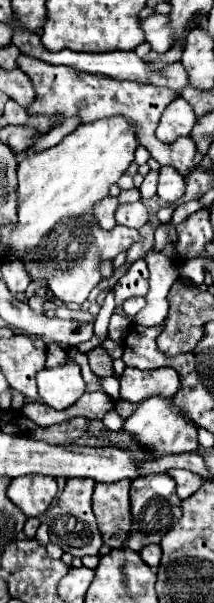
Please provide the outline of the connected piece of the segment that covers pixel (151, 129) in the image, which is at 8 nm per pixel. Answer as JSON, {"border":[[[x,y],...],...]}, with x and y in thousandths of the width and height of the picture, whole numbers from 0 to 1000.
{"border":[[[89,90],[79,109],[117,123],[136,123],[136,129],[154,133],[164,153],[173,153],[173,166],[136,176],[136,189],[220,189],[220,192],[266,189],[276,199],[369,192],[388,202],[435,202],[435,199],[509,196],[509,192],[547,192],[547,189],[584,192],[640,212],[650,239],[678,242],[752,275],[808,275],[864,295],[883,292],[883,279],[893,279],[902,259],[911,259],[911,235],[888,227],[841,227],[808,239],[752,239],[724,226],[724,212],[743,206],[743,189],[762,189],[762,182],[790,176],[790,169],[818,166],[818,153],[799,146],[509,133],[491,126],[360,119],[350,113],[322,113],[322,109],[248,109],[248,106],[220,106],[182,96],[145,96],[117,90]]]}

